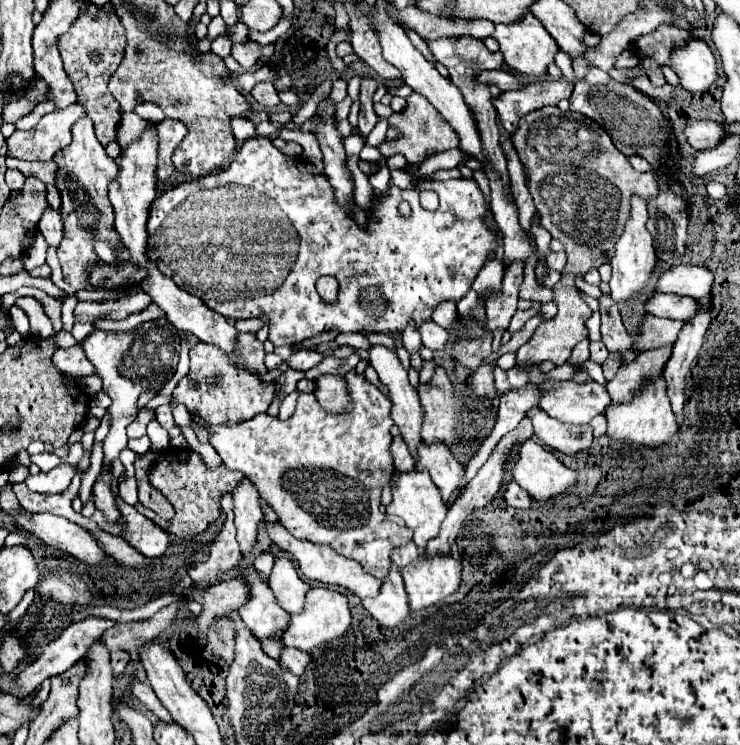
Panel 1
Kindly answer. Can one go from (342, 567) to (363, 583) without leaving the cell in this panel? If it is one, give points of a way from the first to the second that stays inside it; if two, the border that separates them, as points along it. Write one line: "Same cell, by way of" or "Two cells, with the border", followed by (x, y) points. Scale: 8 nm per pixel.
Same cell, by way of (353, 578)

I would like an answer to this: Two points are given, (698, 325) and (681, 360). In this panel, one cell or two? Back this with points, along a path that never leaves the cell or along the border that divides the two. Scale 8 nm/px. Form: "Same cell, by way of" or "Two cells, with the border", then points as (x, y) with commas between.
Same cell, by way of (680, 358)

